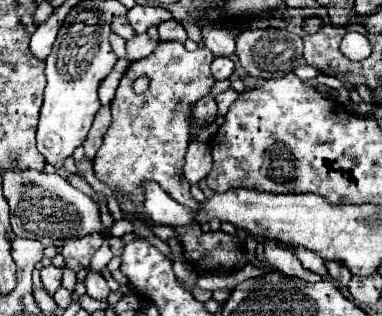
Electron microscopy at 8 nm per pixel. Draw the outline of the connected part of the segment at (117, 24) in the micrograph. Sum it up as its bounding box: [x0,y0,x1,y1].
[111,16,135,40]

